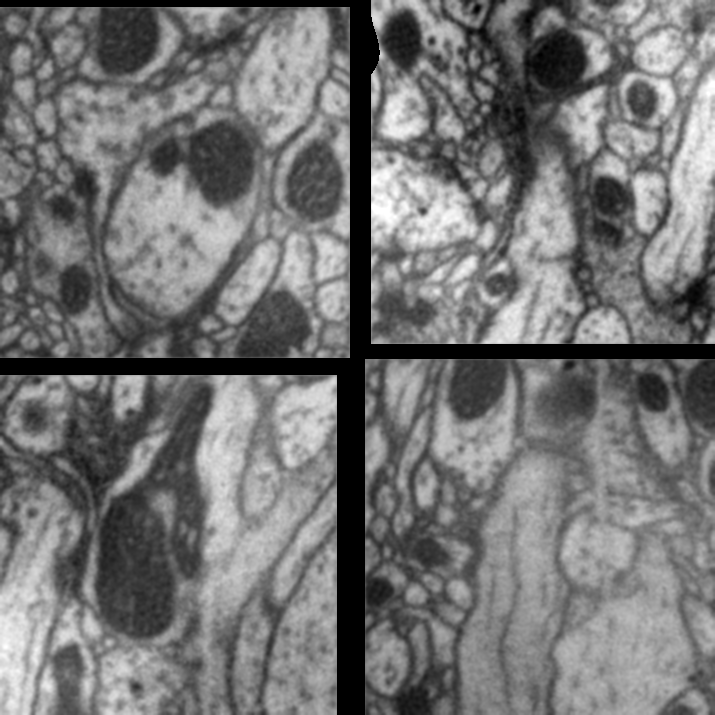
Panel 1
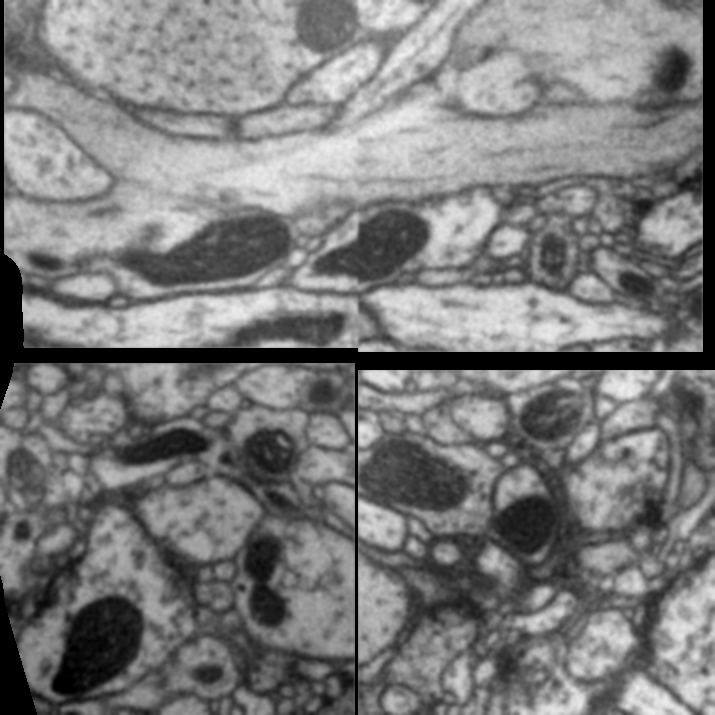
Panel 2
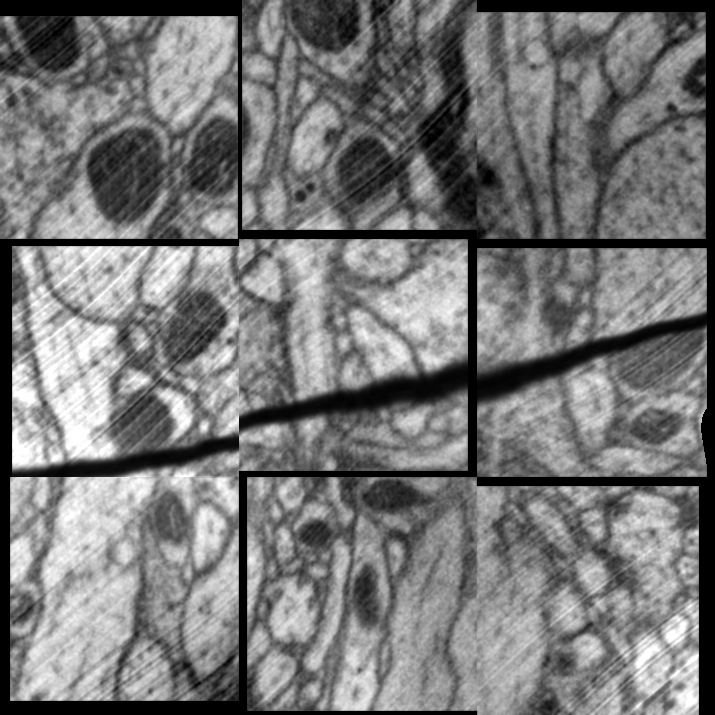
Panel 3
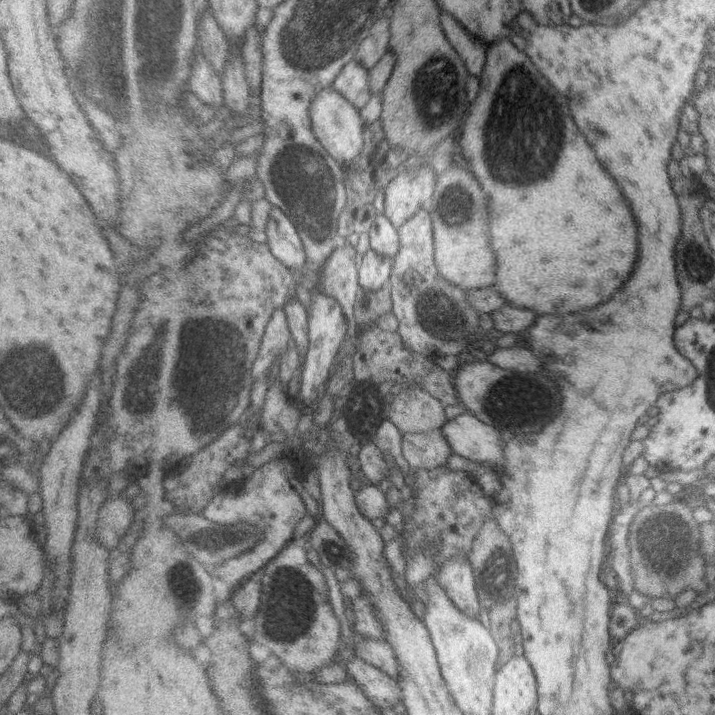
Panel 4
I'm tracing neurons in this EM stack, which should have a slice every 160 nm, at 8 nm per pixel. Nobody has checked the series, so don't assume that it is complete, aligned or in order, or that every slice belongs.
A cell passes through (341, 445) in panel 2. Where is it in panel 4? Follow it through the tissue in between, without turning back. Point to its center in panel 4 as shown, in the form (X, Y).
(403, 197)

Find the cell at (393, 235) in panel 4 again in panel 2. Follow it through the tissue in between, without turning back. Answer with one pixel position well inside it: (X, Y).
(362, 428)

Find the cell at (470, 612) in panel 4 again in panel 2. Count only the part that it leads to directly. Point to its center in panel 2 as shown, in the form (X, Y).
(626, 379)

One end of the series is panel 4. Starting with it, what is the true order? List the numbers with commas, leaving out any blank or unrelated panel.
4, 3, 1, 2

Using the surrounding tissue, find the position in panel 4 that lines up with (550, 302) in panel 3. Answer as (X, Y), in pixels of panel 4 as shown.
(158, 276)

